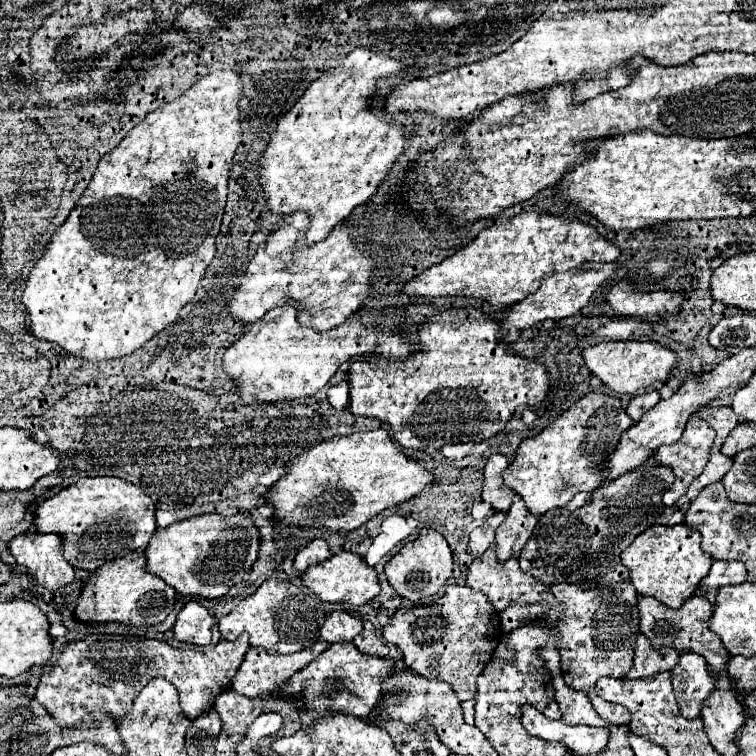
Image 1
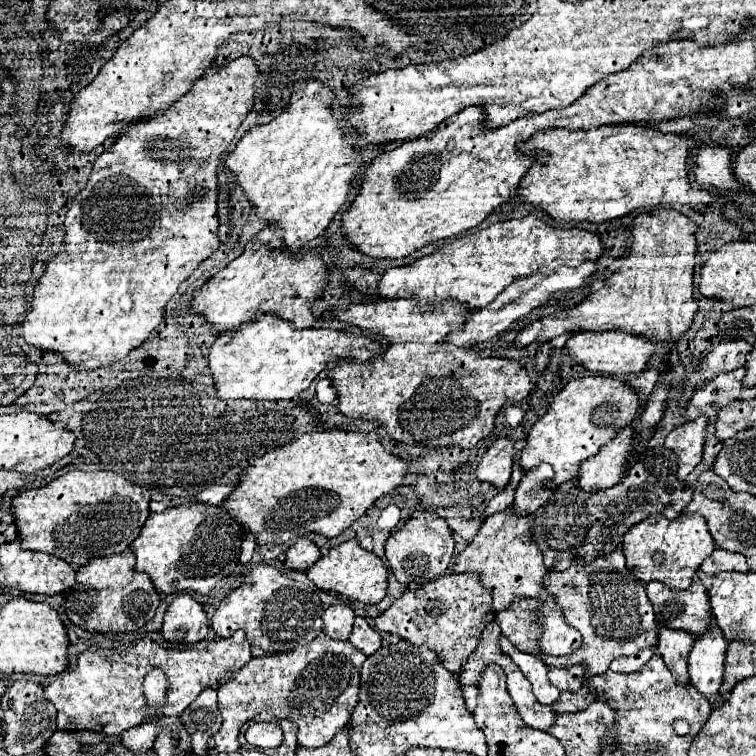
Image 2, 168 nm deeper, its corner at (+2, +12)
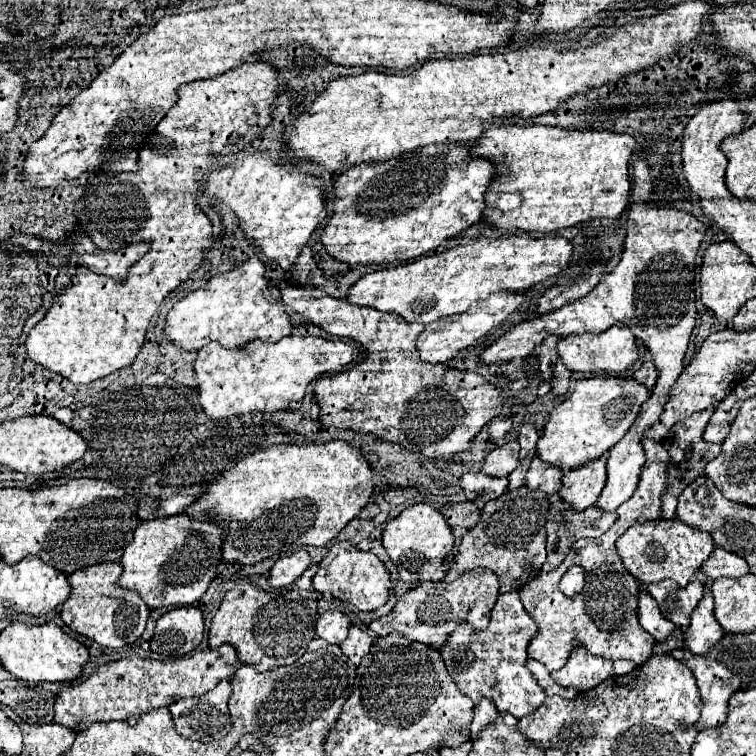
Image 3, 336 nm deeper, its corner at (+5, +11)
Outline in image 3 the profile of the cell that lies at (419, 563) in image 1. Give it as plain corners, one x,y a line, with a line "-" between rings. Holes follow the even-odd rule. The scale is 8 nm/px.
416,503
394,517
382,531
382,545
398,567
400,579
406,583
442,581
454,559
452,529
440,511
426,503

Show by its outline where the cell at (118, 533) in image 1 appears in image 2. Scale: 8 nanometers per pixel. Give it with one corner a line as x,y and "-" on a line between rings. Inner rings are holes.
67,472
43,488
13,498
17,532
25,550
49,552
67,564
85,566
91,558
119,554
131,546
149,518
151,492
125,480
117,472

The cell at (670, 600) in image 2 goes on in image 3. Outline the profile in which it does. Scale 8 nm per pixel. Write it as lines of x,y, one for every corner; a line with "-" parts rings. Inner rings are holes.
692,579
686,587
678,587
674,581
650,583
648,593
656,599
662,615
676,627
688,627
690,615
702,599
702,583

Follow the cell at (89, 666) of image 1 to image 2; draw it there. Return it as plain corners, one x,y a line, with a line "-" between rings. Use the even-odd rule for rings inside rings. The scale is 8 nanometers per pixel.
237,630
229,638
207,642
203,648
165,648
159,642
145,638
117,648
87,648
79,654
73,670
59,672
43,688
45,698
57,708
59,730
93,730
107,736
121,734
133,726
145,722
147,716
167,714
181,716
183,710
205,688
221,688
231,676
251,660
251,644
243,630
-
159,666
169,678
169,698
161,710
151,710
143,700
143,676
147,668

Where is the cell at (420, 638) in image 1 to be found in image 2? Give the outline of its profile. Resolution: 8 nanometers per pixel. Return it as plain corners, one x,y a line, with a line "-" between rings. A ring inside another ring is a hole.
449,574
427,582
425,586
405,590
401,598
375,618
375,626
377,630
397,634
415,646
431,648
439,662
453,676
459,676
467,656
477,648
483,628
493,620
491,594
485,592
479,578
475,574

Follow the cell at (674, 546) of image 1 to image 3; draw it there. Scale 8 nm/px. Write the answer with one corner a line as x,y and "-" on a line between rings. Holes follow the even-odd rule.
660,519
660,521
642,523
642,525
632,525
616,541
616,547
624,567
640,583
672,579
684,587
692,579
692,575
700,569
700,565
708,559
708,555
714,551
714,541
708,533
700,529
692,529
690,525
684,525
680,519
670,519
670,521

